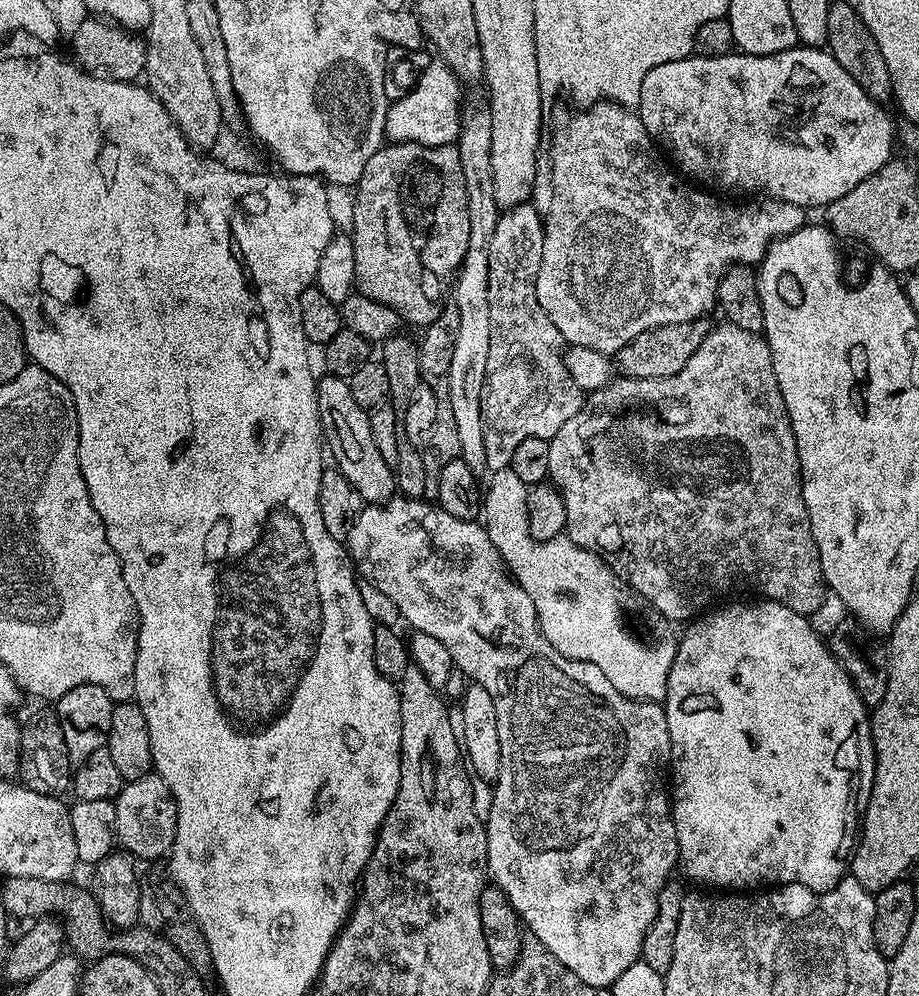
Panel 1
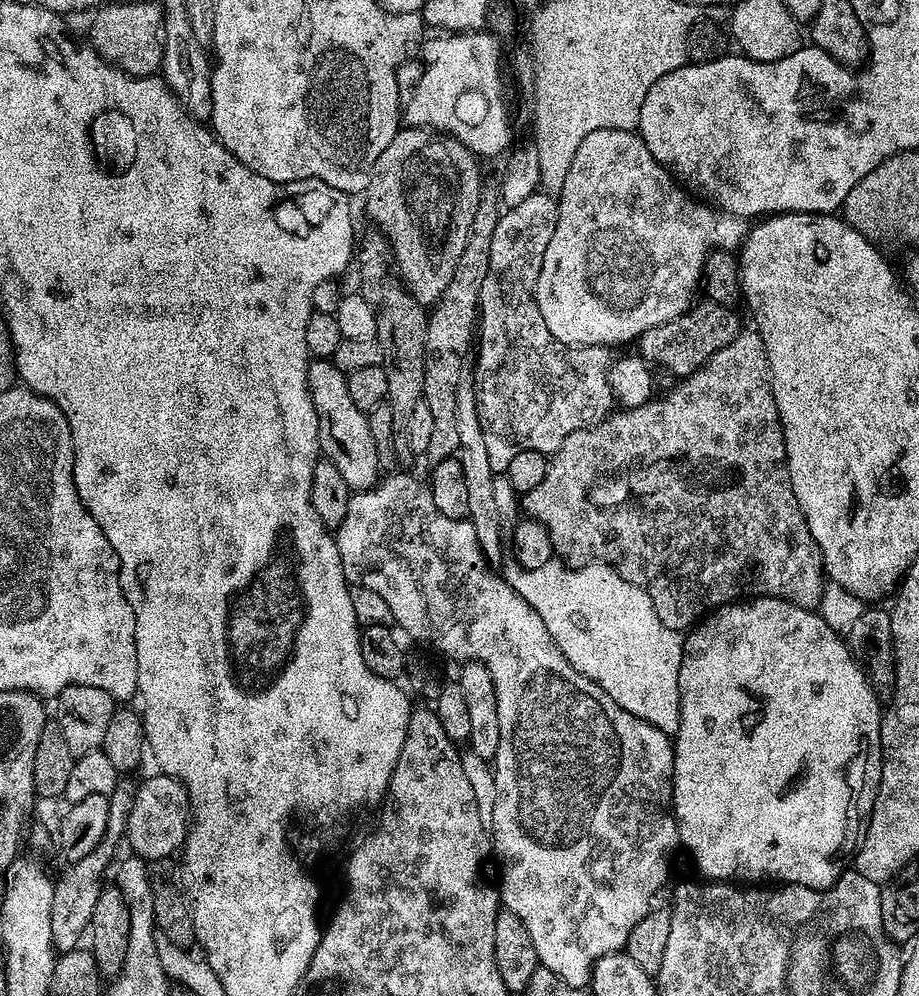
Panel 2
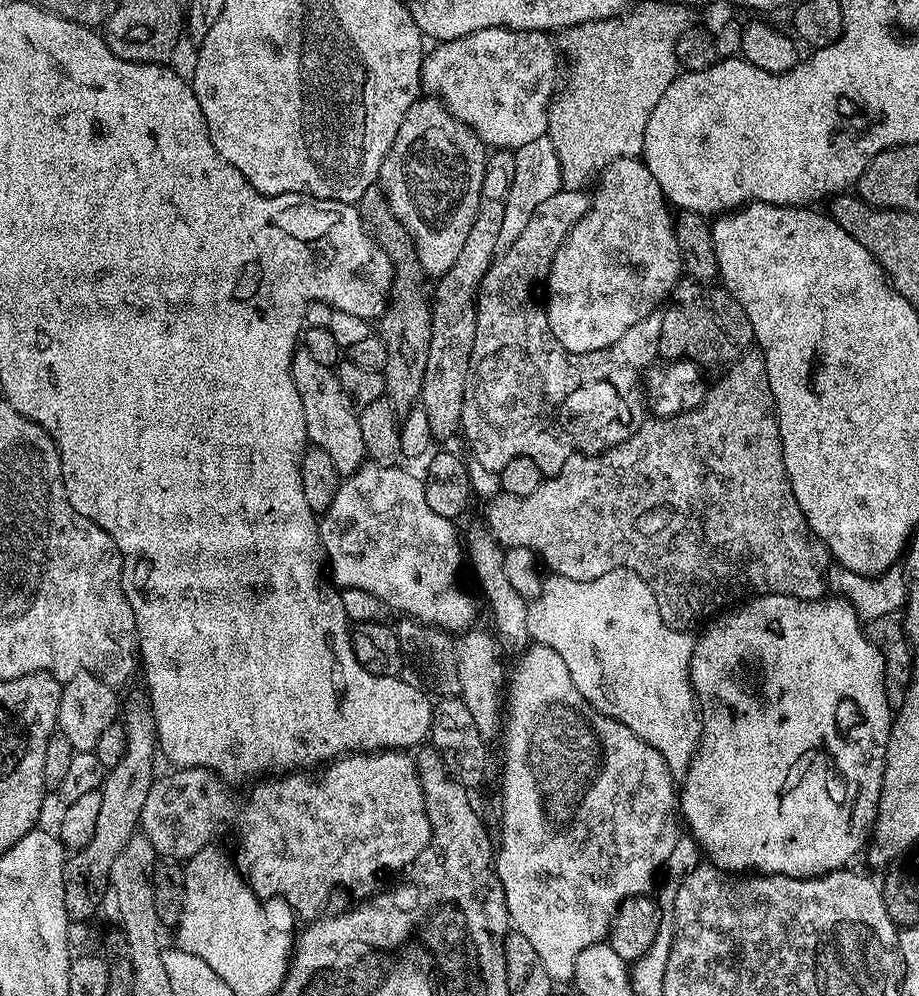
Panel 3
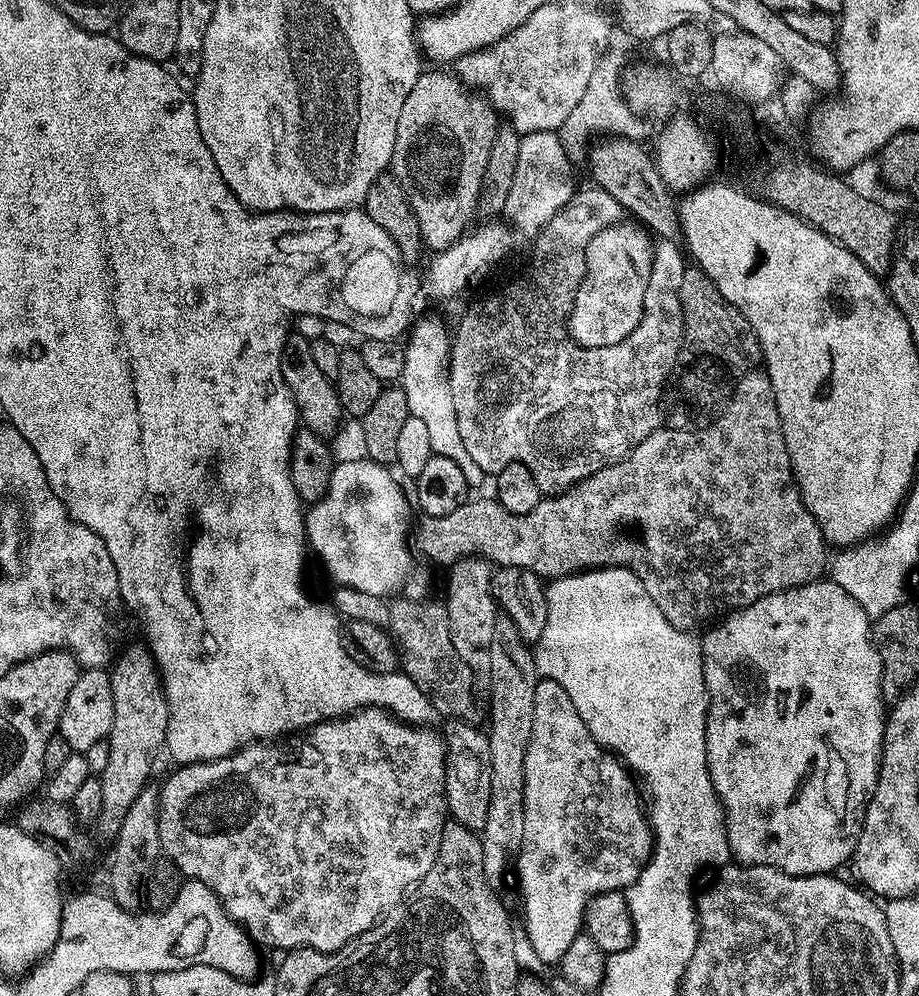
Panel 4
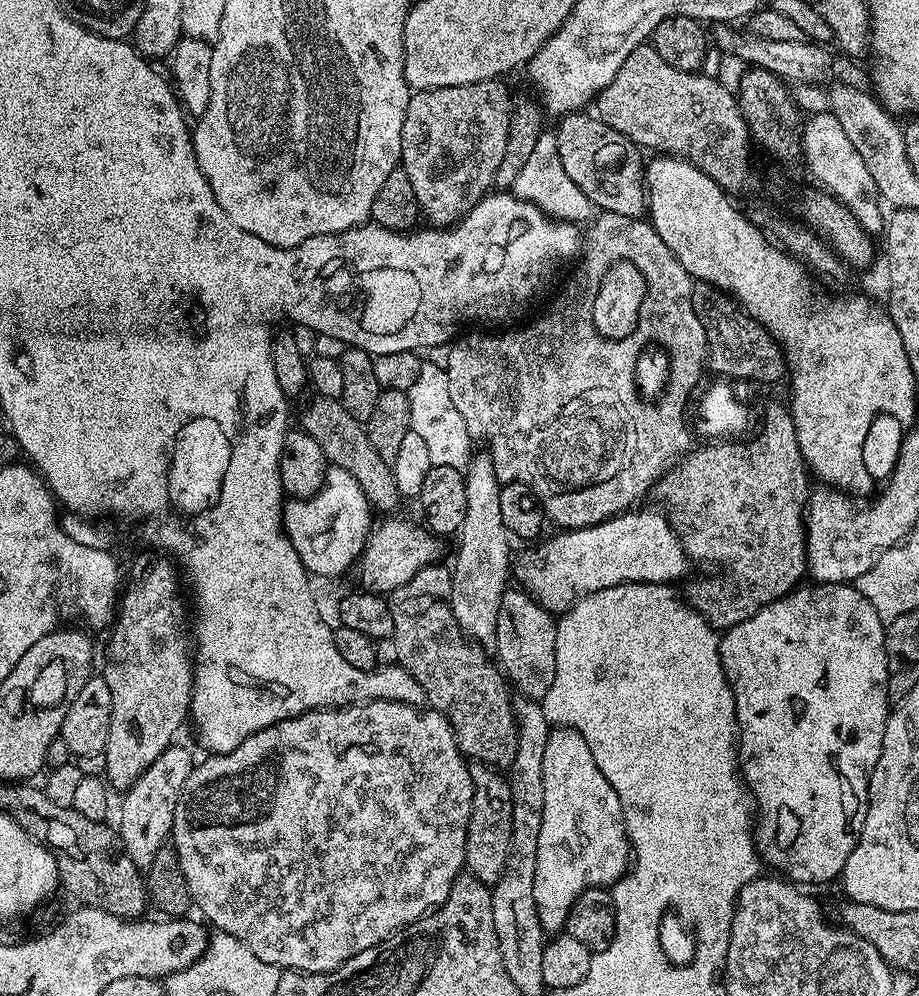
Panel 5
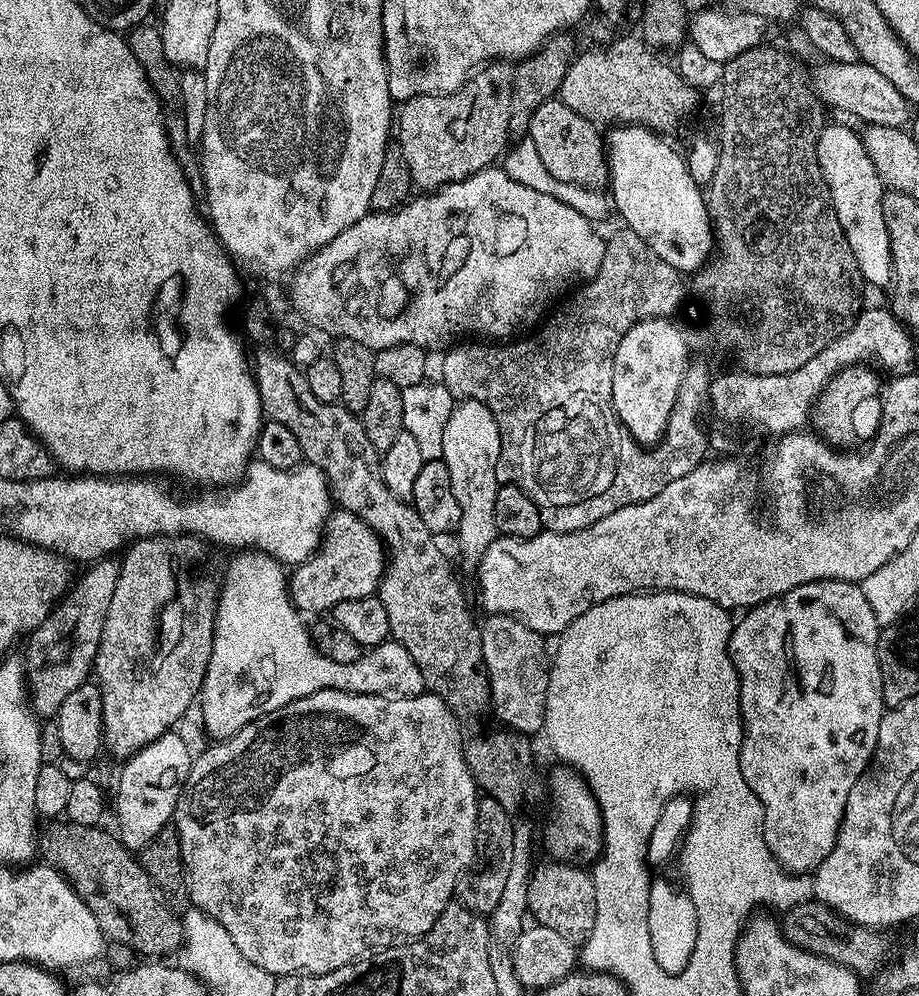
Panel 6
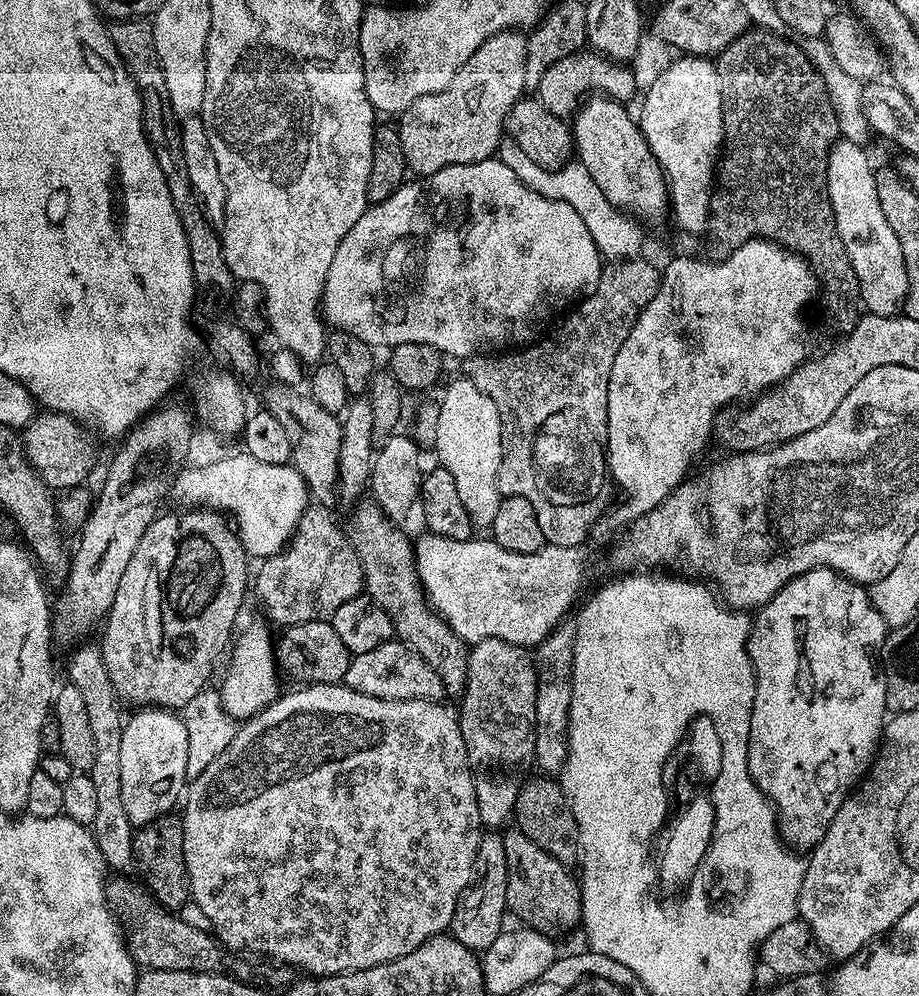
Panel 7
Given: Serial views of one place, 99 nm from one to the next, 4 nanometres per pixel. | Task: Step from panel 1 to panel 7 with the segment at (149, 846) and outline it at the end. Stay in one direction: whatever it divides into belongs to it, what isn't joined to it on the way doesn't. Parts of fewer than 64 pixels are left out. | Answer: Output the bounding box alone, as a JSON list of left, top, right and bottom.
[182,682,482,978]

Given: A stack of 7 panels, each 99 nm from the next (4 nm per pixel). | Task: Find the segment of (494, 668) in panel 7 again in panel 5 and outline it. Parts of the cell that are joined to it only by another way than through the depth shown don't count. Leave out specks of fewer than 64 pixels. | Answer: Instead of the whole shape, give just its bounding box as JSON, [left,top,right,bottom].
[494,589,556,683]

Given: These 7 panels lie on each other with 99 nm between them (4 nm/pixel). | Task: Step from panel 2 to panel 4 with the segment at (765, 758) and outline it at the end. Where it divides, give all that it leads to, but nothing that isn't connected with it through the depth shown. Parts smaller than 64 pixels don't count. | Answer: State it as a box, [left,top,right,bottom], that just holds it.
[702,578,886,876]

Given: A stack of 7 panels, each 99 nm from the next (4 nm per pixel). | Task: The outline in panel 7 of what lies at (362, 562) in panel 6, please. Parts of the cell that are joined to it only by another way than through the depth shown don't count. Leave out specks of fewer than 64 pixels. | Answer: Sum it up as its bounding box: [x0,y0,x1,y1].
[254,502,364,626]

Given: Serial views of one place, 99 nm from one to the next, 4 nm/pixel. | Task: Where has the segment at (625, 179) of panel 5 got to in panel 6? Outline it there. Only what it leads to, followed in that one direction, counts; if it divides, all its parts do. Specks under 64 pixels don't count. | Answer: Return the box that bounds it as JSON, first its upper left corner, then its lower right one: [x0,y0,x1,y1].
[526,98,608,190]

